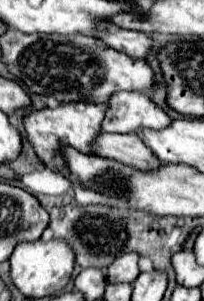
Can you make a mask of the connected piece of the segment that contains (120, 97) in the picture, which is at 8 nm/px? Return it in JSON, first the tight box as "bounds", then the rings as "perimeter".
{"bounds":[103,91,173,133],"perimeter":[[[121,91],[111,97],[109,111],[103,119],[103,131],[107,133],[137,133],[141,129],[163,129],[173,123],[149,95],[139,91]]]}

